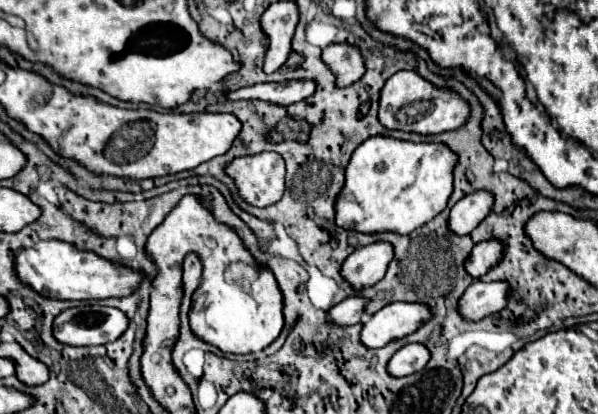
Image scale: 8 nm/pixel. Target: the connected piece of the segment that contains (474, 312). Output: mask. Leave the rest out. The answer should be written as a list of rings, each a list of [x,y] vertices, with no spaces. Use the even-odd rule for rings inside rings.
[[[480,282],[468,286],[458,302],[460,316],[470,322],[478,322],[490,314],[500,312],[506,306],[508,284],[506,282]]]

